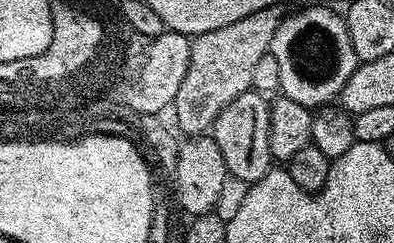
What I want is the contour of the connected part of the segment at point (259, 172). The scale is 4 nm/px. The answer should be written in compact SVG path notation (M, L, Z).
M254 90L241 94L217 114L215 125L210 130L210 137L217 142L217 150L221 150L221 158L225 158L225 166L232 177L235 176L250 186L265 178L265 174L273 167L273 157L269 150L269 114L271 105L266 95Z

